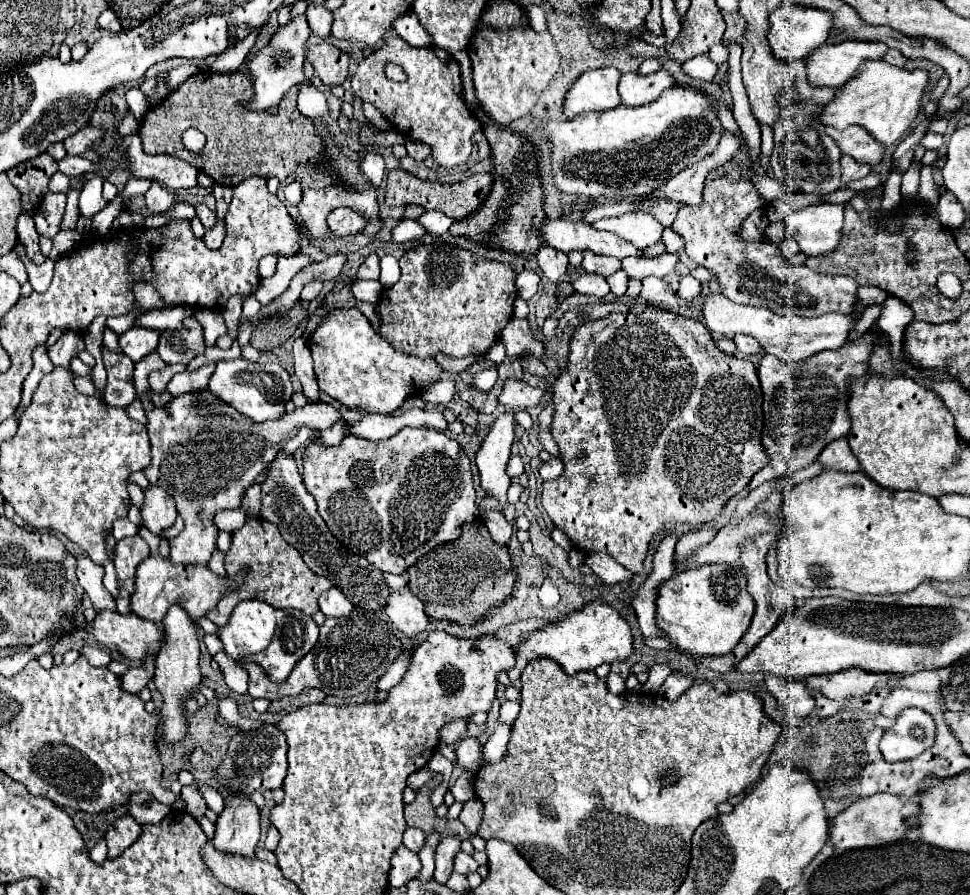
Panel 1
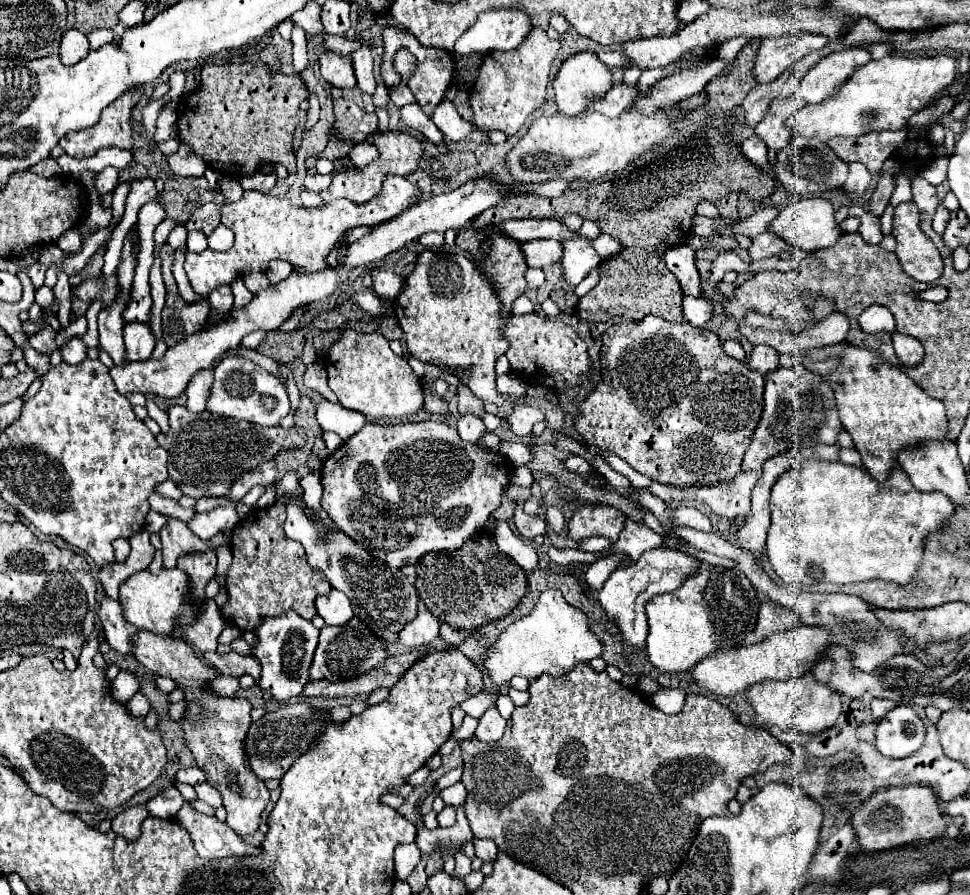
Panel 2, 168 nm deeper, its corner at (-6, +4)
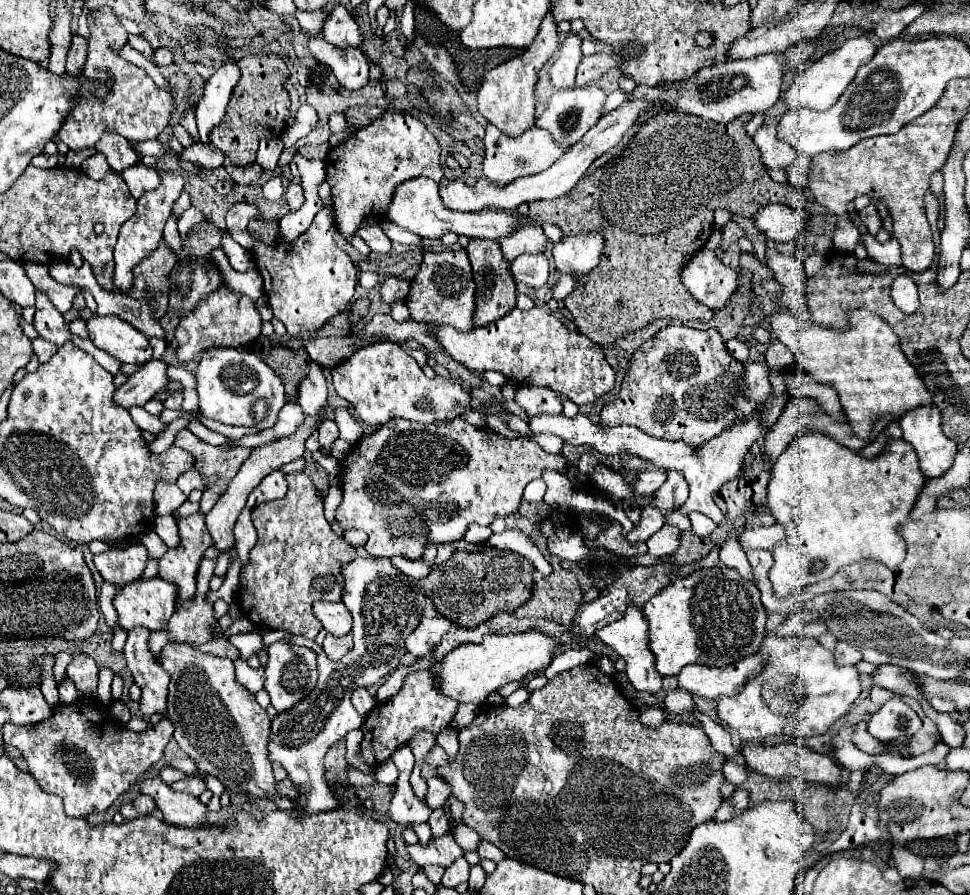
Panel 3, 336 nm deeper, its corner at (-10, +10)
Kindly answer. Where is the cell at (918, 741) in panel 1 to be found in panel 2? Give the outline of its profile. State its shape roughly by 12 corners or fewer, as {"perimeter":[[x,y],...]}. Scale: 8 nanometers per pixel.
{"perimeter":[[909,704],[877,726],[877,750],[905,758],[923,746],[925,726]]}

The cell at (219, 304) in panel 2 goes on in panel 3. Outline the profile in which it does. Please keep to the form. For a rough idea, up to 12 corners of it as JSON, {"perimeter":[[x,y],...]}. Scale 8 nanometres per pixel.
{"perimeter":[[223,250],[213,258],[223,272],[225,286],[257,300],[263,296],[263,276],[259,270],[245,274],[229,266]]}

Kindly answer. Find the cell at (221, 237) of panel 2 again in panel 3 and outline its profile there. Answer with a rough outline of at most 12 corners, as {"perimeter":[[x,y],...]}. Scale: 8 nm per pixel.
{"perimeter":[[225,234],[223,252],[233,270],[253,270],[253,256]]}

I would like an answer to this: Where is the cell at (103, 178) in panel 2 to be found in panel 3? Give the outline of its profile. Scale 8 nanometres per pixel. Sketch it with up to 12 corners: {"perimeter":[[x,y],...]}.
{"perimeter":[[105,132],[95,150],[115,172],[141,160],[133,142]]}

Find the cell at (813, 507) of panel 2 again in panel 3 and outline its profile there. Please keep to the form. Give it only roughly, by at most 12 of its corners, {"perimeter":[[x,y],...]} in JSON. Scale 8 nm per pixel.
{"perimeter":[[821,432],[775,460],[777,598],[905,560],[925,478],[889,438],[869,460]]}

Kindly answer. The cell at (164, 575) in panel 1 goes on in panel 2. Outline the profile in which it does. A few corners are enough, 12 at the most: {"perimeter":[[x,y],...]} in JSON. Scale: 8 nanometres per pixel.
{"perimeter":[[179,568],[137,572],[119,592],[125,620],[171,634],[193,624]]}

